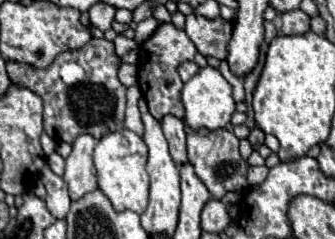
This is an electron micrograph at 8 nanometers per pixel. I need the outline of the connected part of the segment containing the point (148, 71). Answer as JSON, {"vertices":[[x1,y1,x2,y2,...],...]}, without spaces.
{"vertices":[[171,22,159,24,159,28,153,32,153,36,141,44,139,62,137,62,139,88,151,106,151,114,157,120,161,120,165,114,173,114,177,118,183,118,183,102,181,102,183,82,177,74,177,66,187,60,193,60,195,54,197,54,197,48,189,40,185,30,175,28]]}

